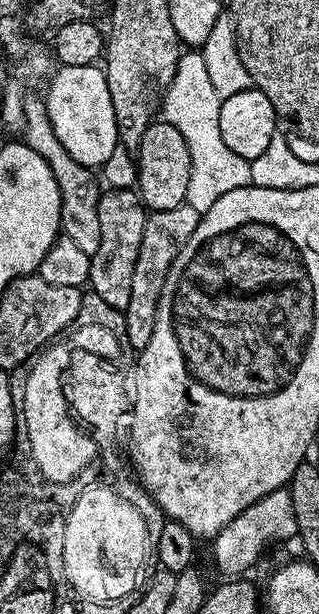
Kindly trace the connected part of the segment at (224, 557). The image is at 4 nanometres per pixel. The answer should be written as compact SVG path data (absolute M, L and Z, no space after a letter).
M277 489L269 495L265 495L259 502L253 503L242 514L239 514L238 518L232 519L215 536L211 542L213 547L213 560L216 566L223 570L227 575L226 577L235 578L242 572L240 570L249 569L259 558L259 554L263 550L264 542L294 539L297 535L297 523L295 522L294 504L291 502L288 489Z

